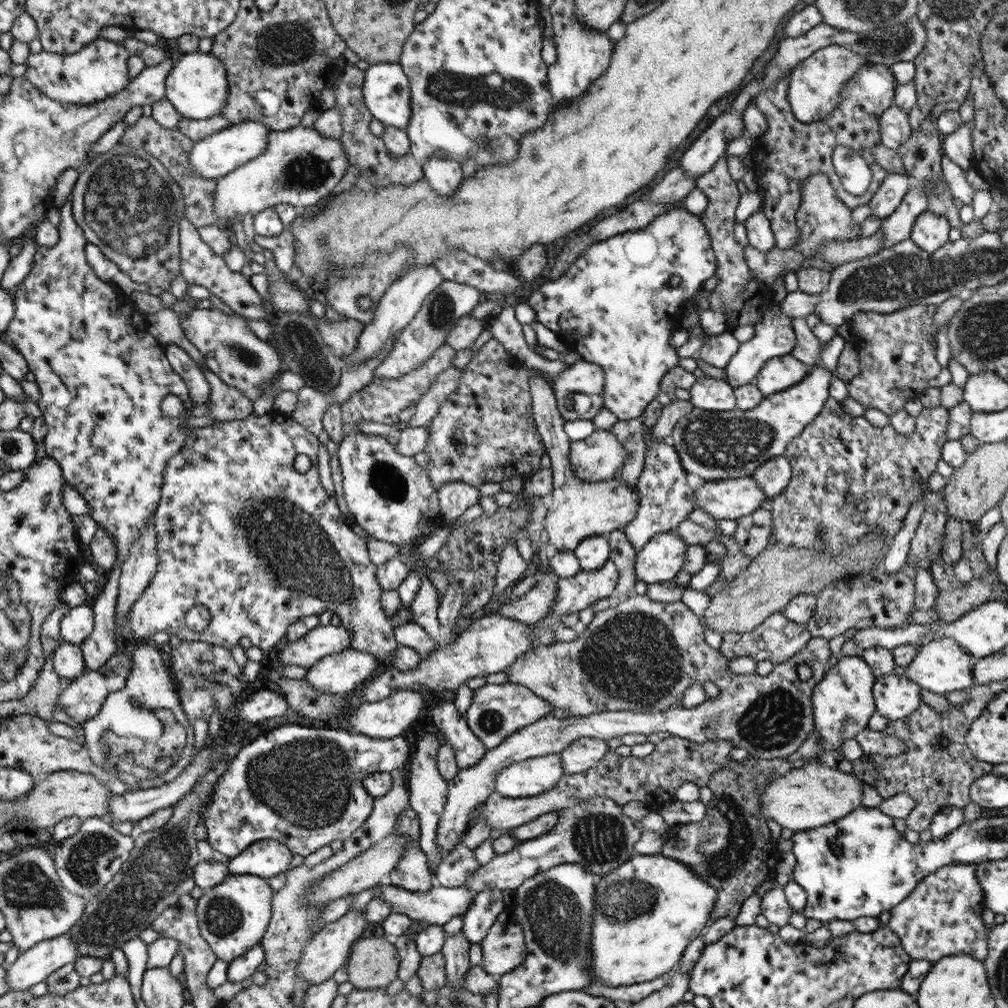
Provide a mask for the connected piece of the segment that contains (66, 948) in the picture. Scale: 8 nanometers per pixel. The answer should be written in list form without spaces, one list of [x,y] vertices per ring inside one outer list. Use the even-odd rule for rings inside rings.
[[[68,935],[40,942],[33,949],[21,952],[14,963],[5,966],[6,984],[10,990],[30,990],[37,982],[44,982],[55,970],[70,962],[75,962],[78,958],[79,948]]]

